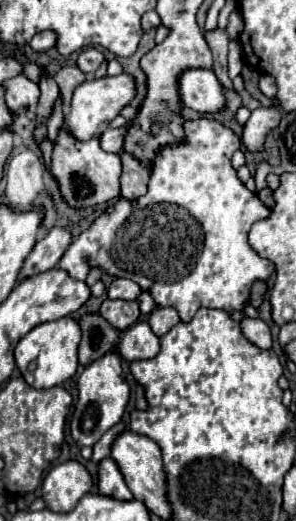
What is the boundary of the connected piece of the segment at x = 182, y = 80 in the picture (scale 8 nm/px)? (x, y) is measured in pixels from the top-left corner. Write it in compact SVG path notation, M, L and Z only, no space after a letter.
M185 69L179 75L179 95L183 105L199 113L217 113L225 107L223 87L211 69Z

